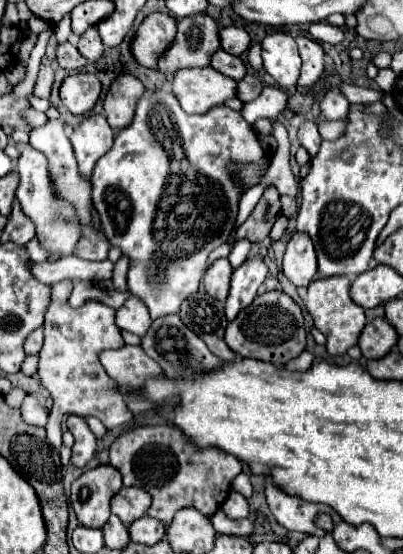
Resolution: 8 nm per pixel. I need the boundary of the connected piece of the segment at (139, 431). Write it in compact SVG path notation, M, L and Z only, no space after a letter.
M139 426L121 434L111 444L111 466L121 472L125 486L139 486L151 494L153 504L147 510L147 514L165 524L173 520L177 510L187 506L199 510L205 516L213 516L225 502L233 478L241 472L241 462L235 456L229 456L219 448L197 448L193 442L189 442L187 436L183 436L179 428L169 428L169 426Z

